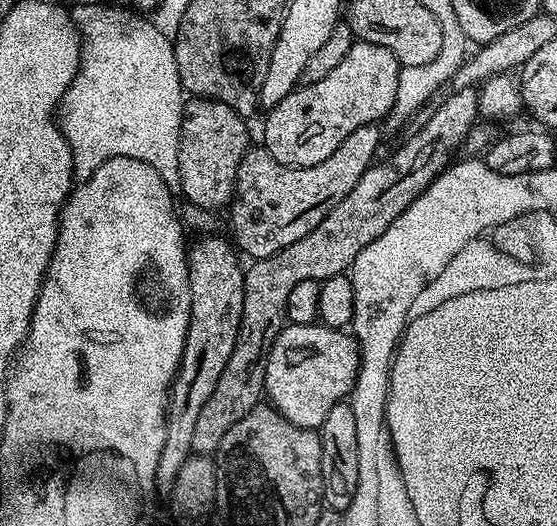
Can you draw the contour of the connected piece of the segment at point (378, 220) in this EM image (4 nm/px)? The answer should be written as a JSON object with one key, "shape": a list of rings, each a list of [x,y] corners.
{"shape":[[[472,88],[455,90],[449,95],[449,98],[433,112],[424,127],[413,138],[406,139],[385,162],[377,161],[366,172],[362,172],[362,180],[358,180],[358,184],[354,184],[354,188],[350,188],[350,192],[344,197],[342,204],[330,208],[330,212],[324,217],[322,224],[318,224],[318,228],[306,232],[306,236],[302,236],[302,240],[294,240],[294,244],[282,248],[282,252],[278,252],[274,256],[255,259],[251,263],[252,267],[249,265],[245,269],[242,316],[234,352],[230,352],[230,360],[226,364],[226,368],[222,368],[222,376],[218,376],[218,384],[214,384],[214,392],[210,396],[210,400],[206,400],[206,404],[202,404],[202,413],[194,424],[193,451],[205,456],[215,455],[216,450],[222,444],[222,436],[226,436],[226,432],[242,416],[261,405],[270,348],[286,325],[288,316],[286,300],[290,300],[290,292],[298,285],[298,280],[310,280],[311,278],[323,280],[345,273],[355,263],[358,252],[362,252],[362,248],[366,248],[366,244],[378,240],[378,236],[382,236],[382,232],[386,232],[386,228],[390,228],[390,224],[394,224],[394,220],[398,220],[398,216],[402,216],[406,212],[410,203],[415,202],[417,196],[433,180],[441,177],[448,167],[453,165],[454,159],[457,157],[455,154],[461,153],[469,132],[472,131],[473,126],[477,125],[480,118],[480,96]]]}

